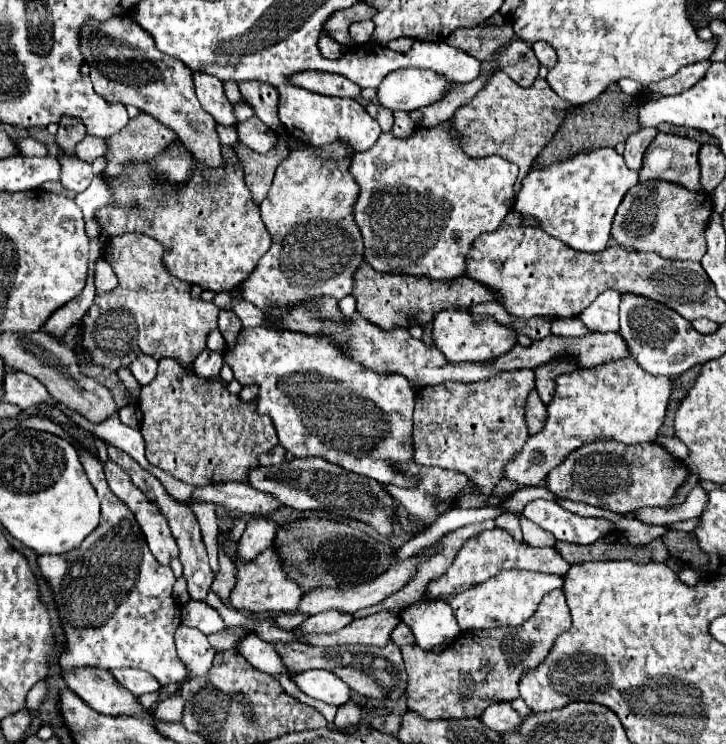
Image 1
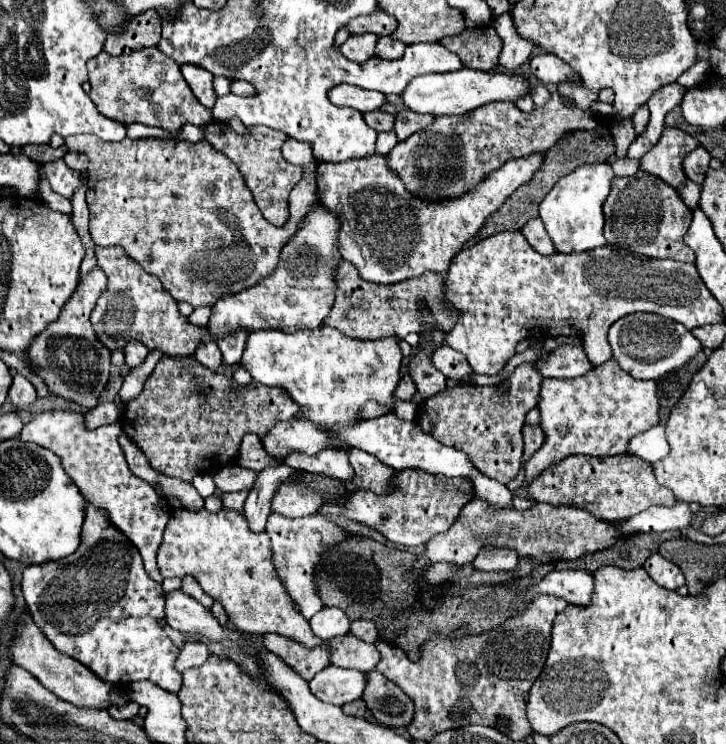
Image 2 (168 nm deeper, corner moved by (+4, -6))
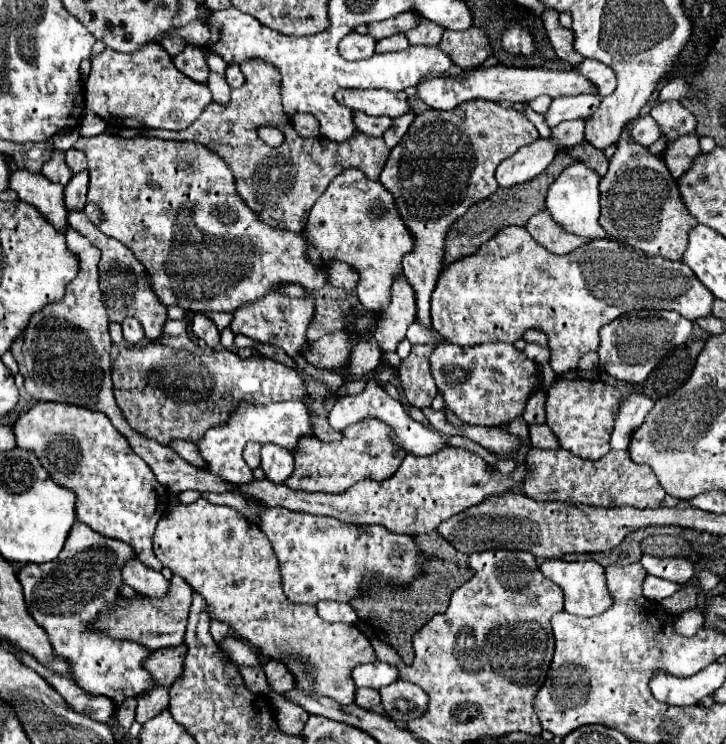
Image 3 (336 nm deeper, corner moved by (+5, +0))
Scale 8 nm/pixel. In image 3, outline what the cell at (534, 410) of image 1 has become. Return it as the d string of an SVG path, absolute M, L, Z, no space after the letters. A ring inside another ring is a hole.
M530 424L530 444L534 448L546 448L546 450L560 448L556 436L546 424Z

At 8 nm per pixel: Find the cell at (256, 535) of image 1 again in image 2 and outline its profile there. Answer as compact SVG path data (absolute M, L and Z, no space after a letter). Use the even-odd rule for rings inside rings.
M287 464L267 466L257 474L257 480L245 500L245 516L249 520L249 528L253 532L265 532L265 522L271 514L271 500L277 488L293 476L295 470Z

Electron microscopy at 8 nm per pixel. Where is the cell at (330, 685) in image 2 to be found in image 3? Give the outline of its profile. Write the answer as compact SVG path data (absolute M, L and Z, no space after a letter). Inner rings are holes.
M372 662L372 664L358 664L352 670L352 680L356 688L382 688L398 680L398 670L386 662Z

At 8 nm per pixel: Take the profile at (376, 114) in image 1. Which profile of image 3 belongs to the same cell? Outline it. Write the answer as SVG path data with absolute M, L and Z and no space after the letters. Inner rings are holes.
M354 112L354 122L360 128L360 132L368 136L382 136L386 128L392 124L392 118L386 116L368 116L364 112Z

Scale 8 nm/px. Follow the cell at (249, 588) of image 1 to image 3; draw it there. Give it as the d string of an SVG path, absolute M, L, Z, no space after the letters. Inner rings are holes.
M198 498L192 504L174 504L164 512L156 526L154 554L162 562L162 566L184 578L192 586L192 590L200 592L206 598L206 602L210 604L212 618L222 620L230 628L234 628L234 632L250 646L254 646L262 656L288 662L288 668L296 678L296 688L330 696L338 704L354 702L356 686L350 678L350 672L358 664L376 660L370 640L356 626L324 622L316 614L314 606L292 604L282 592L278 560L268 538L256 524L248 524L248 520L240 516L240 512L228 506L210 504L204 498Z

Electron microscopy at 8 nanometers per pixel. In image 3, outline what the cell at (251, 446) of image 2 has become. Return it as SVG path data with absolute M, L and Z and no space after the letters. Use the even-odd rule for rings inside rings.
M248 442L246 448L244 448L244 460L246 460L246 464L248 464L252 470L258 468L258 466L260 466L260 444Z

